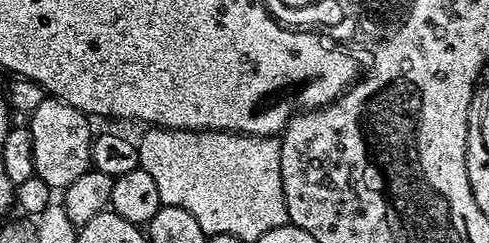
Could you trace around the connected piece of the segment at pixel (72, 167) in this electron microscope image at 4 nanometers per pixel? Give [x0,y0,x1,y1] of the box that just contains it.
[29,98,93,190]

